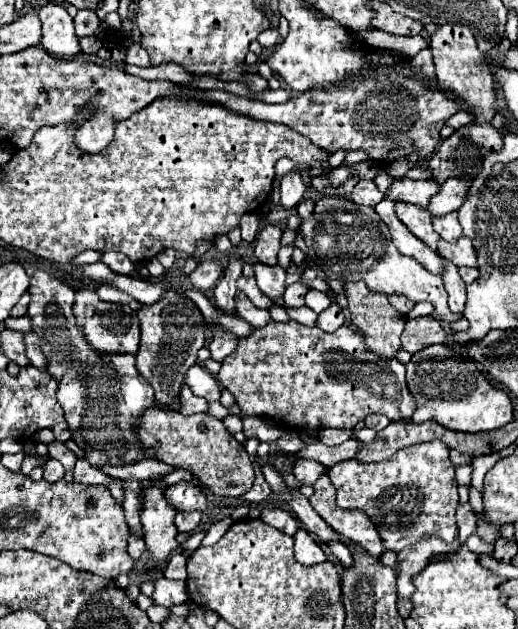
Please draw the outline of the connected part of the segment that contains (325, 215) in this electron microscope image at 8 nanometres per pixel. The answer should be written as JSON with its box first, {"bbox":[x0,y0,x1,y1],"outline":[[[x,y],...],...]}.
{"bbox":[303,198,463,324],"outline":[[[321,198],[315,204],[311,218],[303,220],[303,236],[309,246],[307,256],[317,262],[327,278],[337,278],[343,282],[365,280],[365,284],[387,296],[401,294],[417,302],[431,302],[433,316],[443,324],[453,324],[463,318],[463,314],[453,314],[447,306],[447,294],[441,282],[441,276],[433,276],[425,266],[421,266],[413,256],[401,254],[389,236],[389,228],[379,220],[373,208],[361,208],[349,198]]]}

